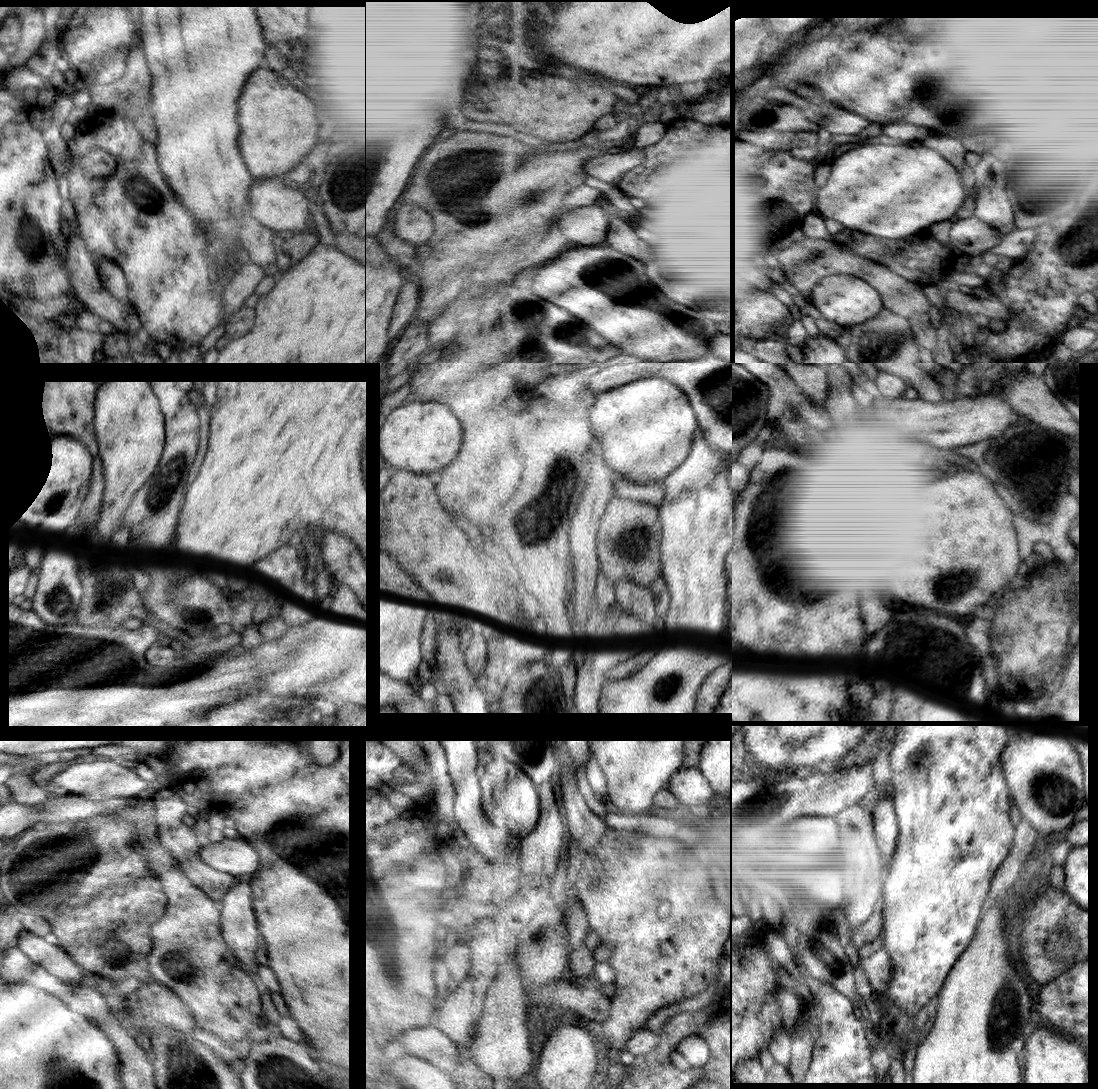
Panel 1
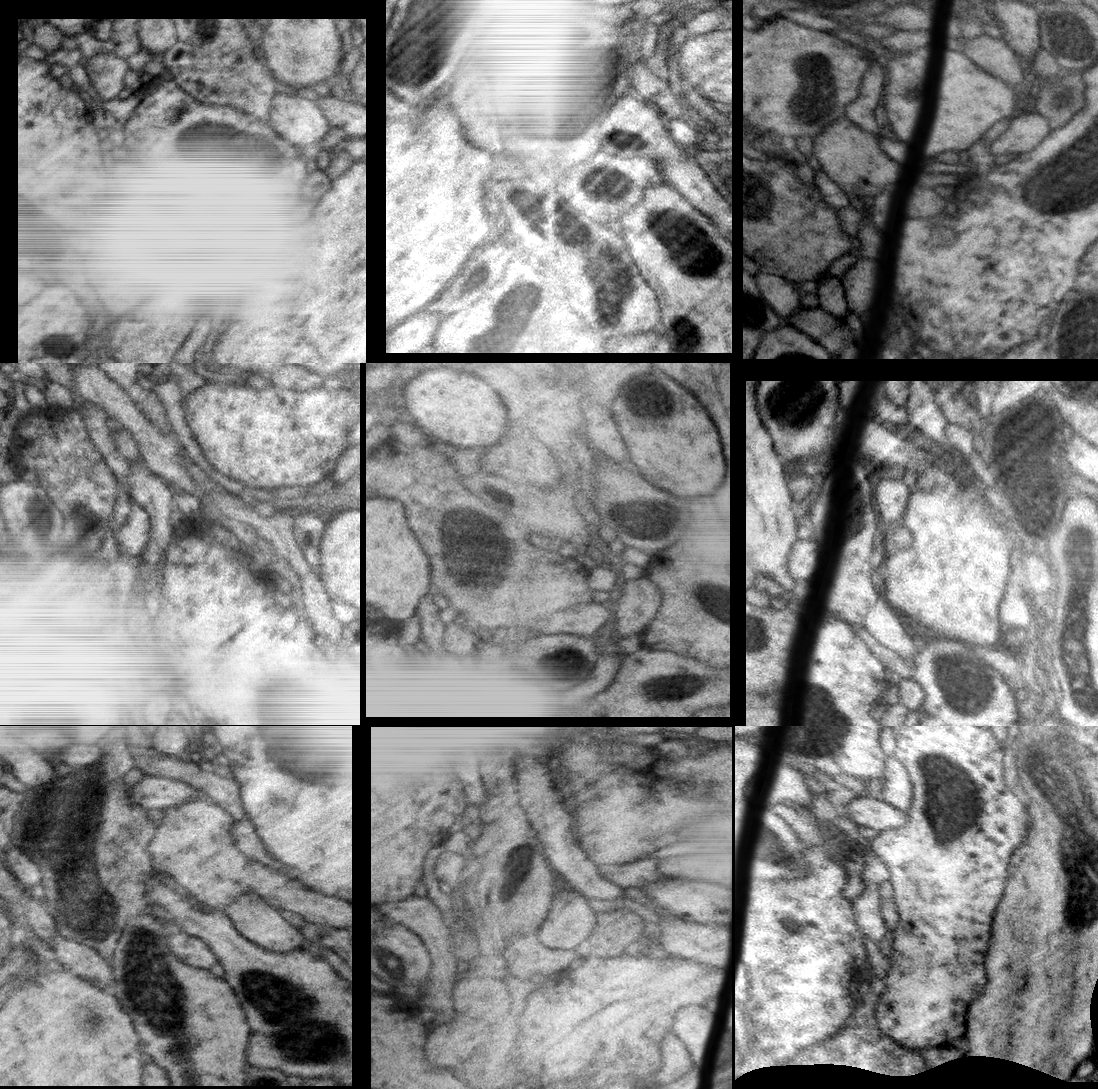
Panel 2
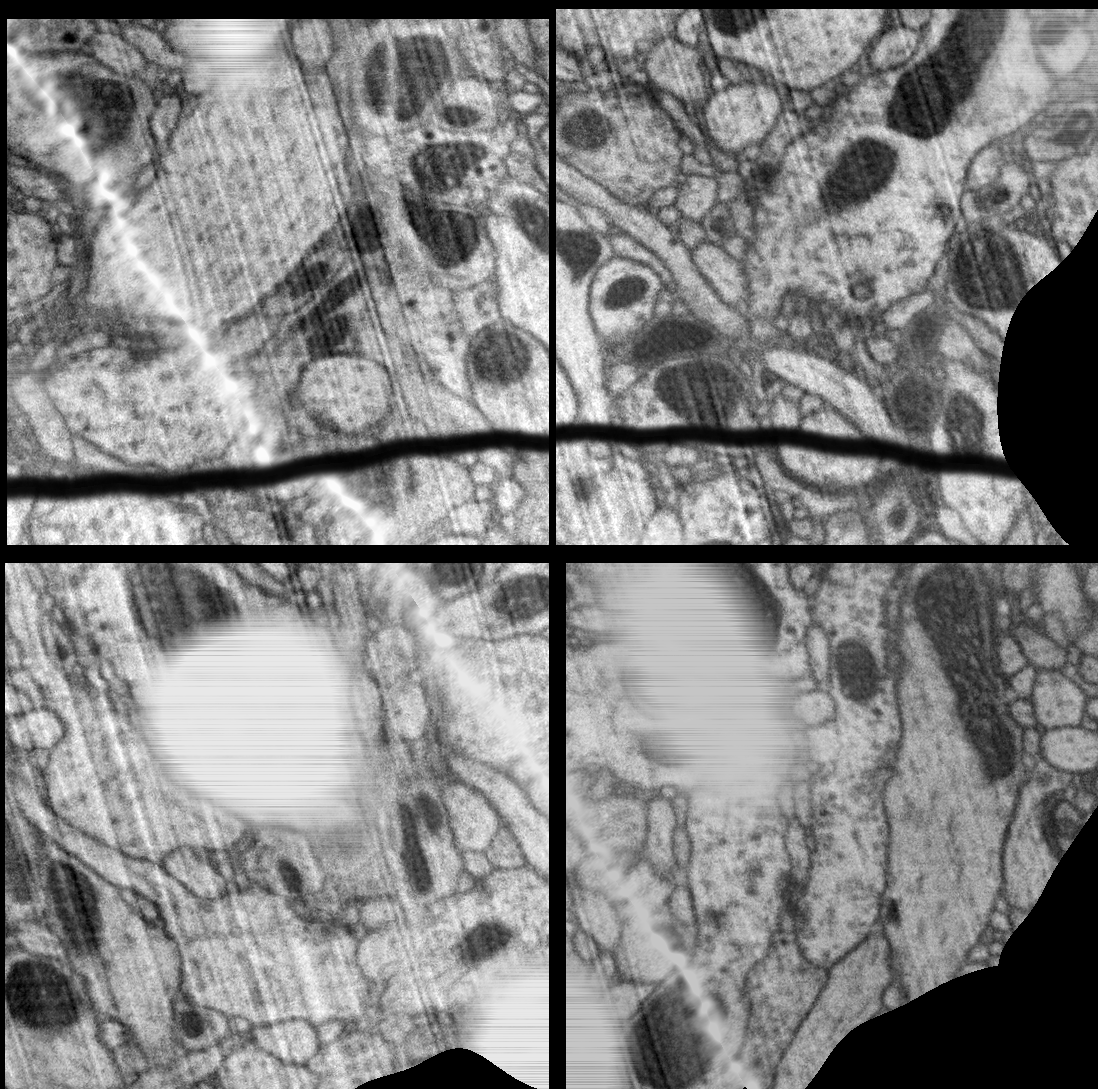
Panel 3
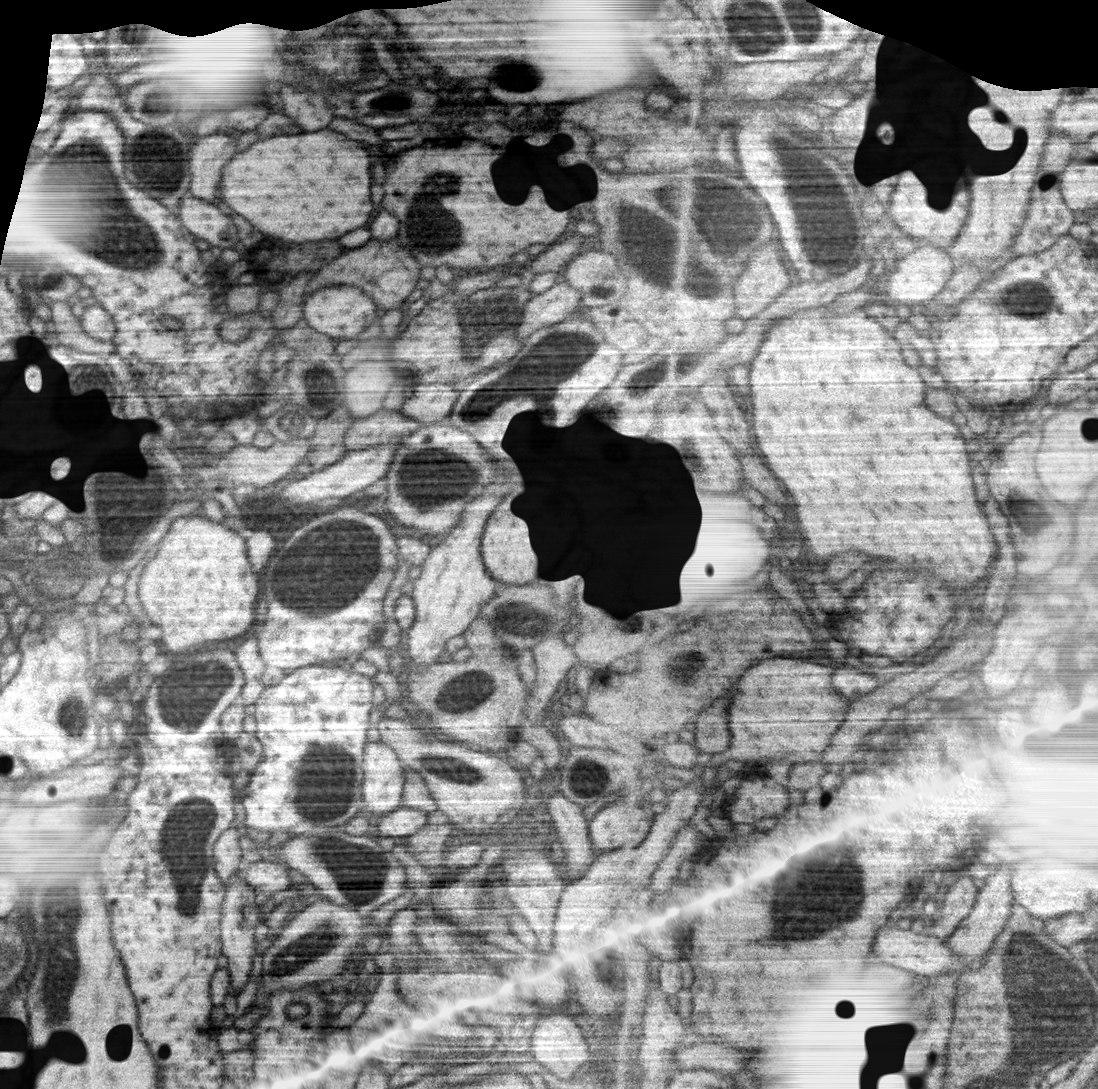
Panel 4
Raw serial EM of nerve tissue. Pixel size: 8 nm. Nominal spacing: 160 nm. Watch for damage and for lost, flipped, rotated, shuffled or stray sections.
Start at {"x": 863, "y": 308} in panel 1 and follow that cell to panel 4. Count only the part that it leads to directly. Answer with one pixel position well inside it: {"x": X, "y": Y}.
{"x": 338, "y": 311}

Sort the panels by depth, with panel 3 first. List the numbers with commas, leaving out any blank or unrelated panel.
3, 2, 4, 1

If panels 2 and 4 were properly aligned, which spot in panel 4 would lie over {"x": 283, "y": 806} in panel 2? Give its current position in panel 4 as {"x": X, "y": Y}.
{"x": 832, "y": 948}

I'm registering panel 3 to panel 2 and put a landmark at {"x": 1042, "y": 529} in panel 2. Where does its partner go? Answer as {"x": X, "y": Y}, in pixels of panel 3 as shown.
{"x": 935, "y": 426}

